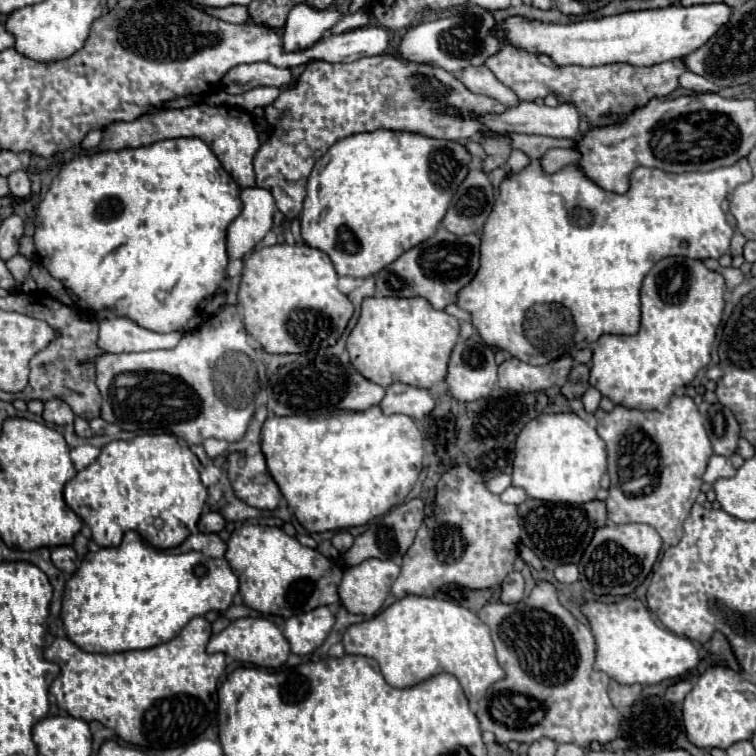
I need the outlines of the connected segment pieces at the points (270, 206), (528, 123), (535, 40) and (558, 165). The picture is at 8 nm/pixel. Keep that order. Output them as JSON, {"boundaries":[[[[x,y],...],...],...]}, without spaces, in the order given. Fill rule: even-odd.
{"boundaries":[[[[247,187],[241,191],[243,211],[227,227],[229,259],[243,259],[269,233],[276,212],[271,191],[261,187]]],[[[521,101],[519,107],[509,107],[501,115],[485,115],[483,123],[487,129],[499,133],[509,131],[509,133],[549,135],[549,137],[579,135],[579,113],[569,103],[547,107],[539,103]]],[[[703,3],[703,5],[671,5],[663,9],[649,9],[649,11],[627,11],[611,17],[603,17],[599,21],[595,19],[583,19],[567,25],[553,25],[553,23],[541,23],[541,21],[527,21],[523,17],[511,17],[503,21],[503,29],[507,31],[507,37],[513,41],[513,45],[523,47],[533,53],[545,53],[553,59],[555,65],[583,65],[583,67],[595,67],[595,65],[607,65],[607,63],[631,63],[631,65],[655,65],[671,59],[683,59],[691,51],[699,49],[703,43],[707,43],[731,17],[733,7],[727,3]]],[[[553,148],[547,151],[539,160],[546,173],[556,173],[565,165],[575,163],[580,158],[580,152],[574,148]]]]}

